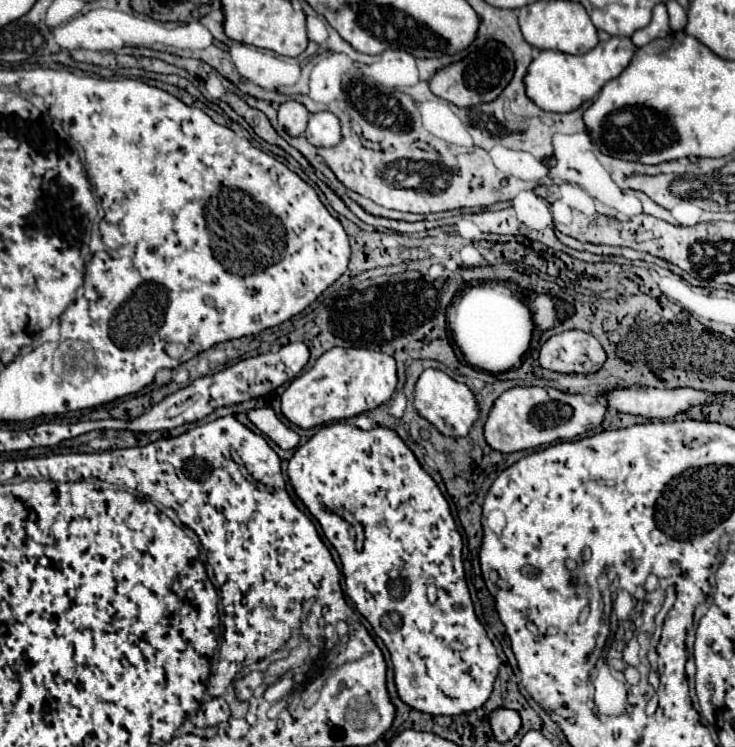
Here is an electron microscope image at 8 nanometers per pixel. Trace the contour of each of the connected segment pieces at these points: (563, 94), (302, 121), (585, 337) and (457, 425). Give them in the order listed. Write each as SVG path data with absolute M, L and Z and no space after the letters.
M611 37L609 41L601 41L595 49L583 55L567 55L549 49L541 51L531 61L523 77L525 93L543 111L555 111L555 113L573 111L581 103L593 99L599 93L599 89L607 81L611 81L611 77L617 77L627 67L627 61L631 61L635 49L637 47L631 43L629 37Z
M285 101L279 107L279 127L283 127L287 135L291 137L303 135L307 121L309 121L309 111L301 103Z
M565 331L553 335L539 351L543 369L557 373L595 373L607 355L601 343L585 331Z
M425 369L417 383L415 383L415 399L413 399L415 411L427 419L431 425L435 425L443 435L447 437L465 437L471 429L471 425L479 419L479 409L475 395L465 383L457 383L449 375L445 375L439 369Z

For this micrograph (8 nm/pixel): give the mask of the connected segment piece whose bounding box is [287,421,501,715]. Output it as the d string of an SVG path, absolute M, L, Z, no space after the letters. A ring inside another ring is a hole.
M332 422L323 427L319 433L315 433L305 445L301 445L295 455L289 461L289 481L297 493L297 497L303 501L303 505L309 509L309 513L319 521L325 537L329 539L329 543L337 549L339 557L341 557L341 565L343 565L343 575L345 575L345 585L347 585L347 595L349 599L355 603L357 611L371 623L373 631L377 633L377 637L383 639L385 647L389 649L391 661L393 661L393 671L395 671L395 685L399 691L399 697L411 705L417 711L429 713L429 715L459 715L459 713L467 713L473 711L477 707L481 707L491 691L493 691L493 681L497 677L497 669L501 665L501 659L497 657L497 651L491 643L491 639L487 637L483 625L477 621L477 615L473 611L473 603L469 597L469 589L465 583L465 571L463 571L463 561L461 561L461 535L457 533L455 521L451 517L449 511L449 503L445 501L443 493L439 491L437 483L421 469L419 461L415 459L415 455L411 453L411 449L399 439L399 435L387 427L375 427L365 431L359 427L353 427L346 422ZM355 523L361 525L363 529L363 537L357 537L357 529Z

